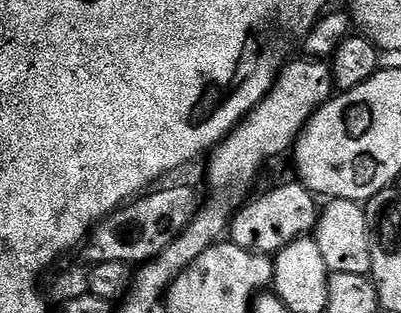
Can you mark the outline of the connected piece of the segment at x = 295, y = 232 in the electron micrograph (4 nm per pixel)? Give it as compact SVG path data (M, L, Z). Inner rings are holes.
M292 181L279 185L251 202L248 200L234 212L227 230L230 242L246 251L276 255L285 245L314 230L321 210L320 204L315 203L318 203L316 196L302 183Z

